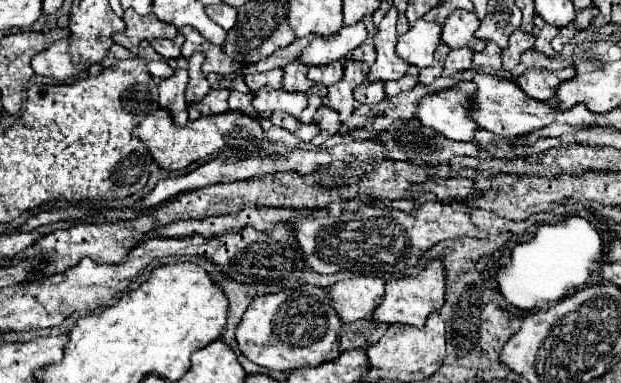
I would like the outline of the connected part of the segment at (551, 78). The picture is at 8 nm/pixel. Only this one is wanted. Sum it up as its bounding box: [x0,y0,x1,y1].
[516,69,576,101]

